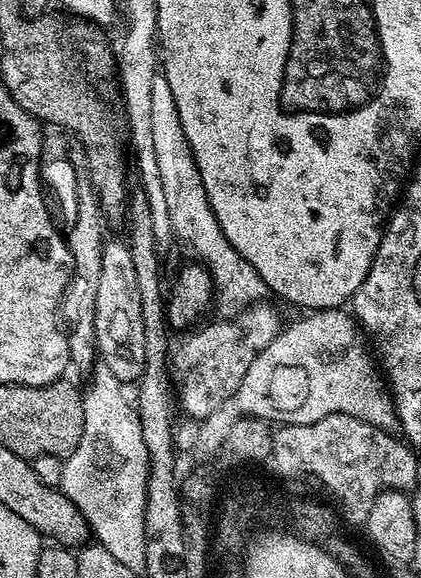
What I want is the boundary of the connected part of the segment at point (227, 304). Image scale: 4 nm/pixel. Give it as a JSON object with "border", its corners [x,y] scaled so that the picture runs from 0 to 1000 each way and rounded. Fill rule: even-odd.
{"border":[[[385,131],[363,138],[359,183],[363,263],[373,263],[373,292],[382,298],[382,327],[392,332],[392,355],[401,360],[401,388],[416,403],[416,419],[435,424],[463,445],[456,448],[496,471],[508,535],[520,535],[530,550],[553,550],[587,531],[622,524],[639,509],[634,493],[629,484],[620,484],[610,464],[601,464],[601,457],[591,457],[591,450],[544,422],[534,401],[525,401],[525,388],[515,388],[515,374],[492,344],[477,298],[439,242],[430,201],[420,201],[420,180],[411,180],[411,159],[401,159],[401,145]]]}

